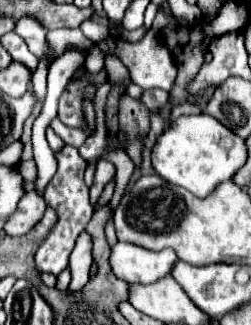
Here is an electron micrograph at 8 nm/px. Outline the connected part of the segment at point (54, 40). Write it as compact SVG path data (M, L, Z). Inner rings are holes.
M58 28L54 32L48 32L48 46L52 52L52 56L60 56L64 54L68 48L92 48L96 43L90 42L82 32L80 28Z

